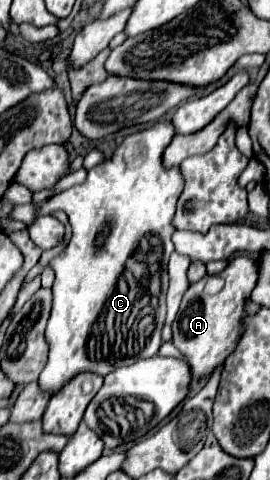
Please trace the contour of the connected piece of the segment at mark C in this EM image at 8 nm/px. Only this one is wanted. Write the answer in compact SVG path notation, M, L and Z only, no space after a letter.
M156 122L150 128L126 136L112 158L88 170L88 178L82 184L52 196L42 207L37 207L36 218L64 210L72 226L70 244L50 262L56 272L56 280L52 286L52 312L46 326L46 342L50 348L48 364L38 378L42 392L58 392L82 372L106 376L120 366L134 364L136 360L150 358L158 352L166 316L166 264L174 252L170 238L176 228L172 218L178 194L184 186L178 168L162 168L162 152L174 134L172 122Z

